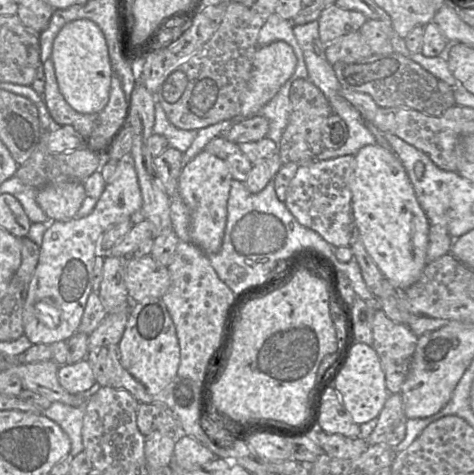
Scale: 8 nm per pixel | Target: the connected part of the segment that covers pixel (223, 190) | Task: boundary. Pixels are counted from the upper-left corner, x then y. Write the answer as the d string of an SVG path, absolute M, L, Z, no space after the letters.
M203 150L188 161L178 179L178 193L190 211L191 243L207 254L218 252L227 218L227 200L233 177L227 163Z

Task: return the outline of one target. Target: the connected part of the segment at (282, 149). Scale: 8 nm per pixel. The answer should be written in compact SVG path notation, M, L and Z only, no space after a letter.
M308 78L296 80L290 90L292 112L287 127L278 142L278 154L282 163L294 163L312 159L324 150L338 149L349 134L346 122L333 112L325 94Z

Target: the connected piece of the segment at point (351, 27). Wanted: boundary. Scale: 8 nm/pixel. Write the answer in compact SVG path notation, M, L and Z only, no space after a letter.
M331 5L318 18L320 40L328 45L333 40L359 29L368 21L366 16L355 10L346 10Z

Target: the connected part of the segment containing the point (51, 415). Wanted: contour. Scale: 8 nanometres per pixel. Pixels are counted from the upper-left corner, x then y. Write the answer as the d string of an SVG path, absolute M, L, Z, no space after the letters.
M54 401L43 410L42 415L56 422L68 435L71 441L70 455L74 457L84 450L82 442L83 407L74 407Z

